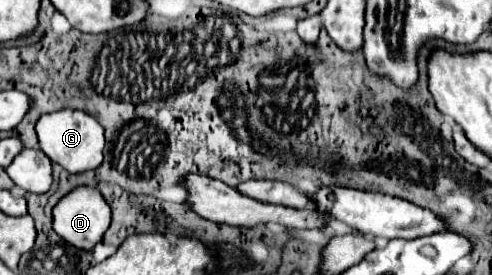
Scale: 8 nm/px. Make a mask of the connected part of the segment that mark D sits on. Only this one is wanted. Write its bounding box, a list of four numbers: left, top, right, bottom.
[53,186,111,250]

